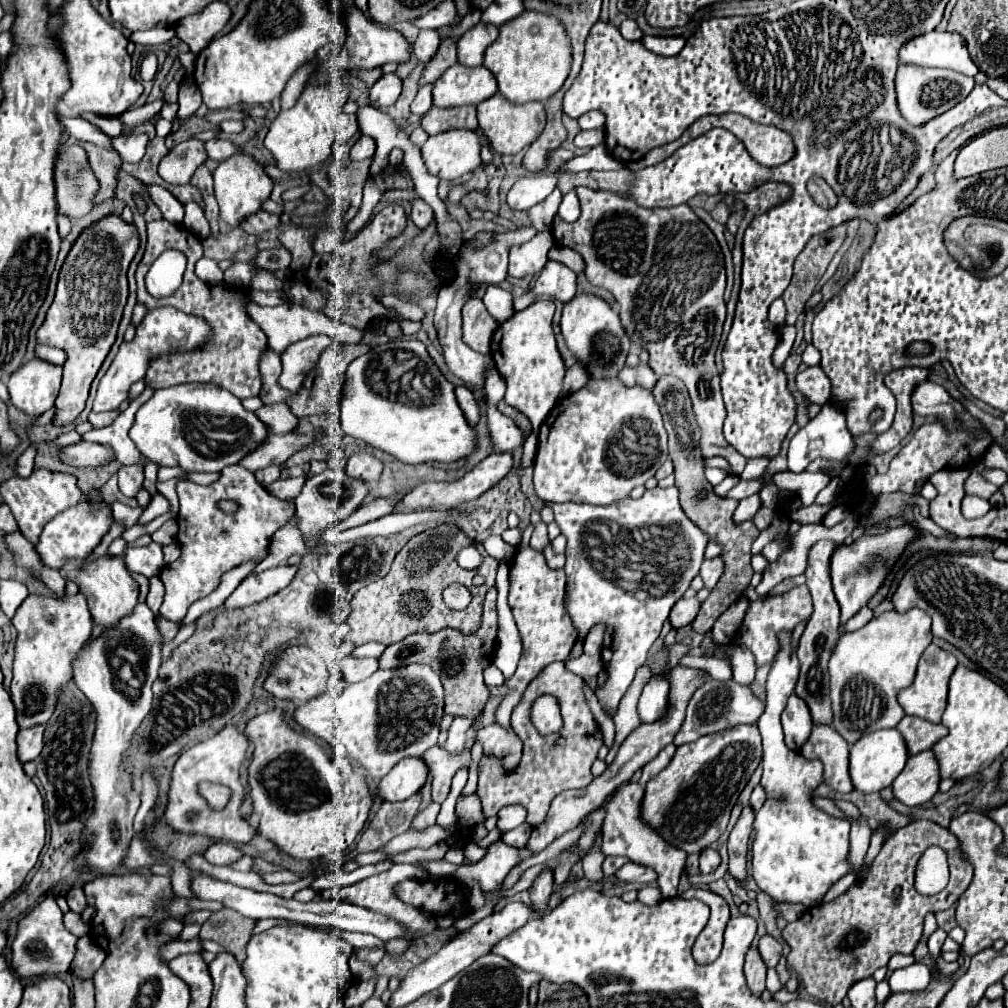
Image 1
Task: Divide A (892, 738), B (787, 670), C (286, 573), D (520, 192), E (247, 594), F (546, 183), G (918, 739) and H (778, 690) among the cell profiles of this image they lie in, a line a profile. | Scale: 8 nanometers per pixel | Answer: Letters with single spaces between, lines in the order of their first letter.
A
B H
C E
D F
G

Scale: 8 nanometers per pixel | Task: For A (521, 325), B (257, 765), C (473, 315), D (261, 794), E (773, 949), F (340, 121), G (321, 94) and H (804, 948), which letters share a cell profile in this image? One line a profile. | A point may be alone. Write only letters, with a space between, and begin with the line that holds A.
A
B D
C
E
F G
H

